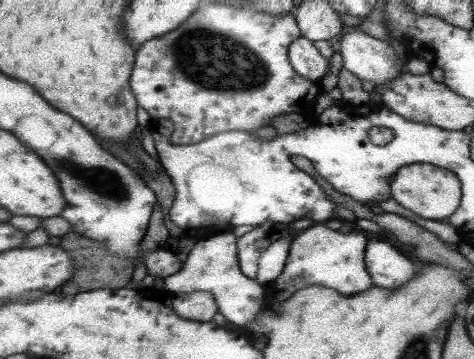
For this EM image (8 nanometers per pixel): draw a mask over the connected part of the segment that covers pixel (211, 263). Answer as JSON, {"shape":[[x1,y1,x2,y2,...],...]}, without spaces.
{"shape":[[227,231,209,235,195,242,179,271,162,279,163,297,203,291,212,296,218,312,225,317,227,322,243,328,251,324,258,311,265,306,266,296,261,285,240,272,237,259,237,238,232,231]]}

